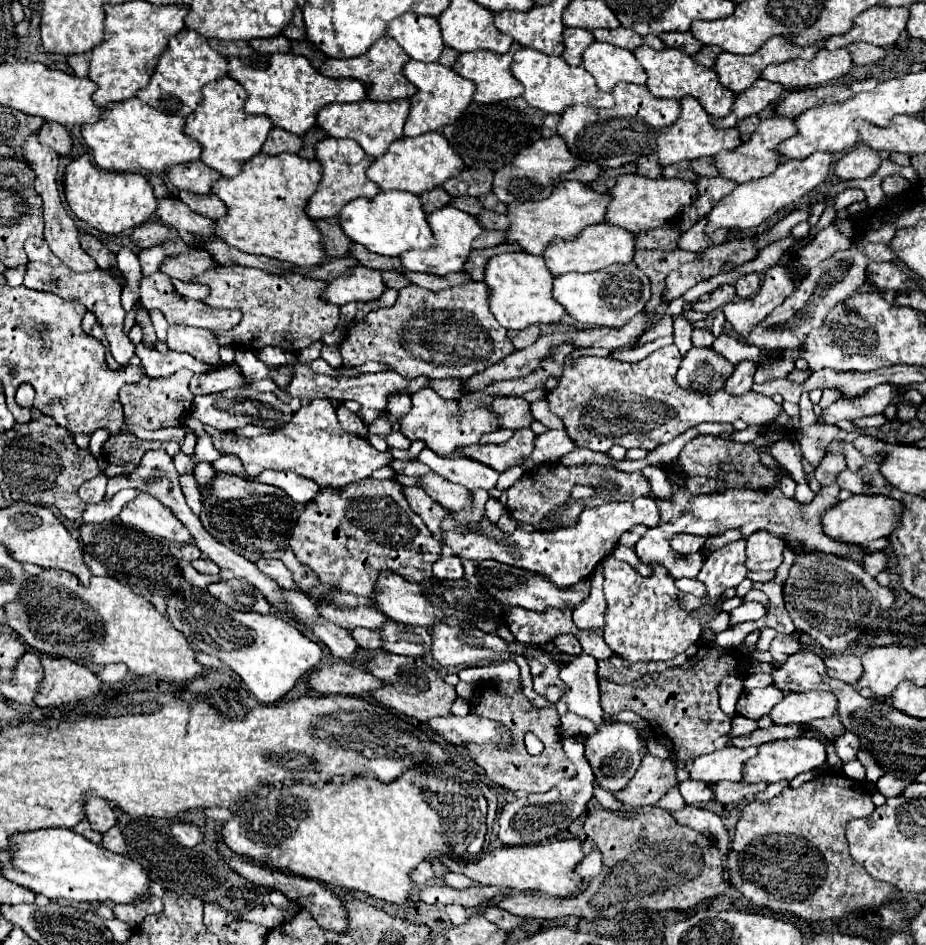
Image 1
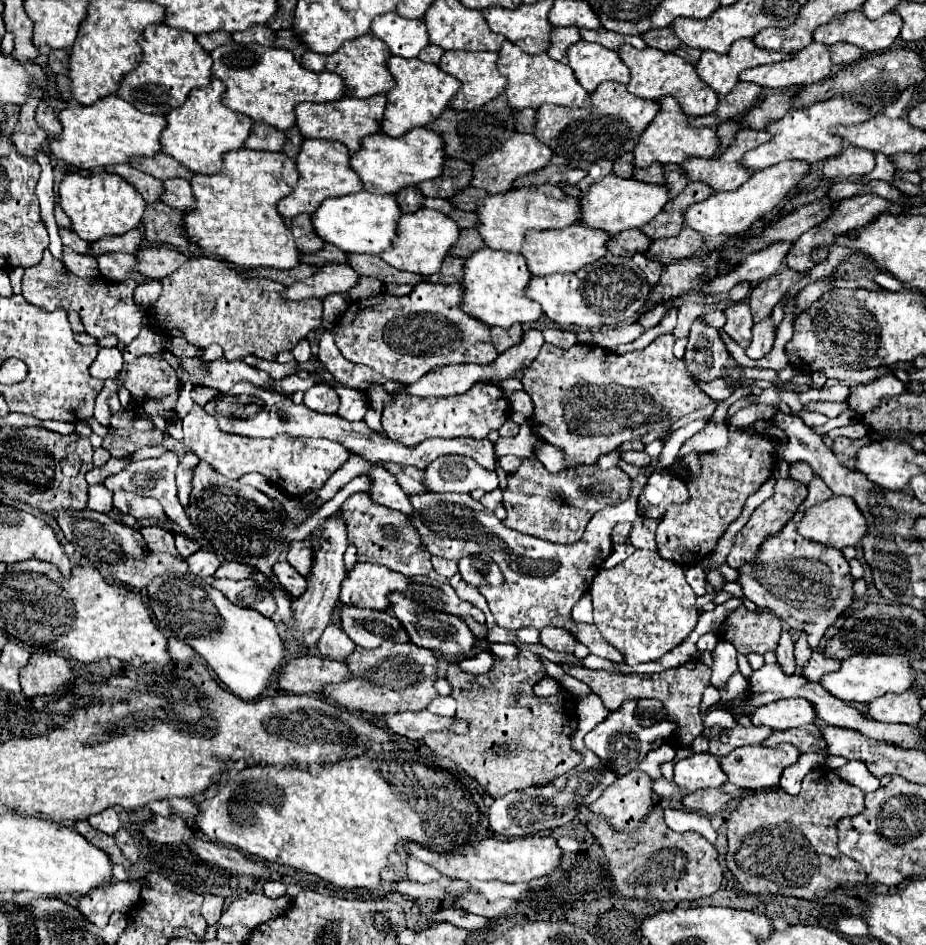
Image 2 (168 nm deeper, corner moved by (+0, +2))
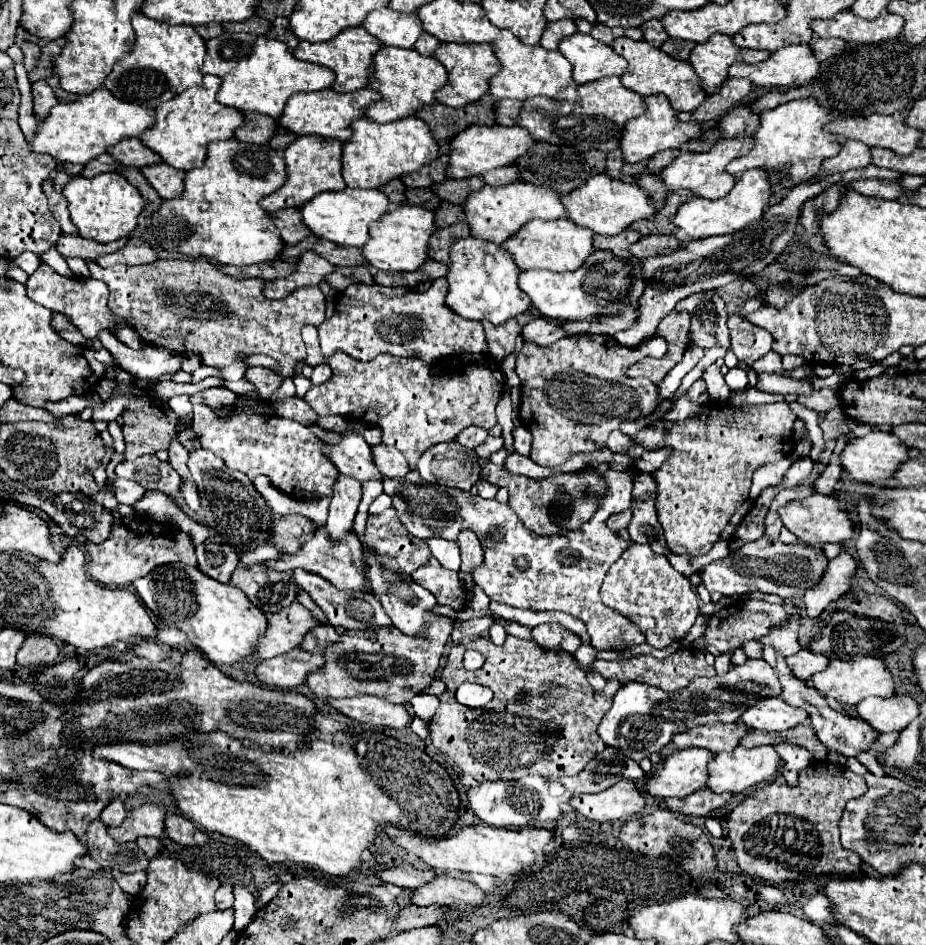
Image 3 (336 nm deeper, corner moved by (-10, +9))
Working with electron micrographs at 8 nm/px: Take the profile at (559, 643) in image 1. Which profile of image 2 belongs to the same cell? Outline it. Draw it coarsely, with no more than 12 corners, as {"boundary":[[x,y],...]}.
{"boundary":[[565,628],[541,630],[541,644],[573,654],[575,636]]}

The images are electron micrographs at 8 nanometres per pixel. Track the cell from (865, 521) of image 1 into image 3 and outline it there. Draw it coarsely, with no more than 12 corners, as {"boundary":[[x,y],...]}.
{"boundary":[[813,493],[779,511],[803,543],[843,543],[851,515],[831,495]]}

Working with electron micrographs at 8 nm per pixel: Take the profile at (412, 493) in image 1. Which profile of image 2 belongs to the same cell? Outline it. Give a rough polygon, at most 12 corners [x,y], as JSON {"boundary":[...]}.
{"boundary":[[389,470],[367,472],[369,494],[383,506],[415,514],[415,508]]}

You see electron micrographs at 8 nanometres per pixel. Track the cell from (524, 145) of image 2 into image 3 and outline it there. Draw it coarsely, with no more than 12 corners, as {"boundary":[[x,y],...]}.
{"boundary":[[517,125],[451,137],[447,177],[507,167],[535,141]]}

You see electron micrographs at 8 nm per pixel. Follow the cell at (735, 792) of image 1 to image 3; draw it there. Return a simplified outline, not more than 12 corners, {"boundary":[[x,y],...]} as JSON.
{"boundary":[[699,789],[685,799],[665,799],[681,815],[707,817],[729,795]]}

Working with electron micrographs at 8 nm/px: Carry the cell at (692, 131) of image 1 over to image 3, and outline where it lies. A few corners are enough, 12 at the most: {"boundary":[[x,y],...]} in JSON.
{"boundary":[[649,95],[645,113],[621,133],[625,163],[647,161],[701,135],[679,123],[667,97]]}

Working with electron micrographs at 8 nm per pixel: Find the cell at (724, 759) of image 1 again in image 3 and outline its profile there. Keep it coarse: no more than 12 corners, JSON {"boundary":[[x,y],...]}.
{"boundary":[[709,751],[665,757],[647,779],[651,797],[687,797],[703,789]]}

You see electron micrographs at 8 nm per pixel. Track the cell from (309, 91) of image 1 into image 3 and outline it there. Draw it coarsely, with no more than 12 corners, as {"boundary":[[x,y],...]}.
{"boundary":[[249,33],[207,43],[217,101],[277,119],[331,71]]}

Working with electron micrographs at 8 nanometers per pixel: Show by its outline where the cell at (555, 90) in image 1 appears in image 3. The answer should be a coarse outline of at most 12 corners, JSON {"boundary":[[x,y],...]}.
{"boundary":[[509,29],[491,43],[501,71],[489,93],[575,99],[571,63],[521,43]]}

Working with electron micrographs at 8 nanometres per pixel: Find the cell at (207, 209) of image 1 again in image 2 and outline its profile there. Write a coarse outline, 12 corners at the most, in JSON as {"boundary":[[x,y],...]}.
{"boundary":[[165,180],[163,202],[191,212],[195,208],[189,180]]}

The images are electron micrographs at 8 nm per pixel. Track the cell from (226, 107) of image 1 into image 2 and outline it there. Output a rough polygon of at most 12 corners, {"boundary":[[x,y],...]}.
{"boundary":[[217,78],[171,110],[163,154],[217,174],[253,120],[223,106]]}

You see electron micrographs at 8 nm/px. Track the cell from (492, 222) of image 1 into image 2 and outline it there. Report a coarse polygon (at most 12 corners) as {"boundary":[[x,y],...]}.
{"boundary":[[455,210],[449,214],[461,228],[475,228],[477,214]]}

